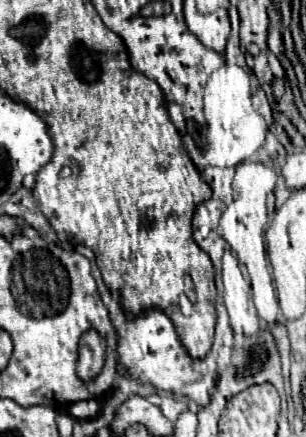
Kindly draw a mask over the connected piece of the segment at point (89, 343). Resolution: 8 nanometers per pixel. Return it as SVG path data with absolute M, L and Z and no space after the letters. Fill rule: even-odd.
M95 330L85 332L79 342L77 376L83 382L93 380L101 372L103 362L105 362L105 340Z

